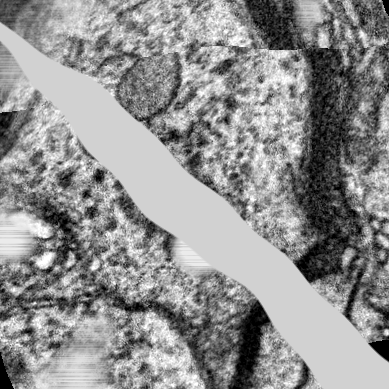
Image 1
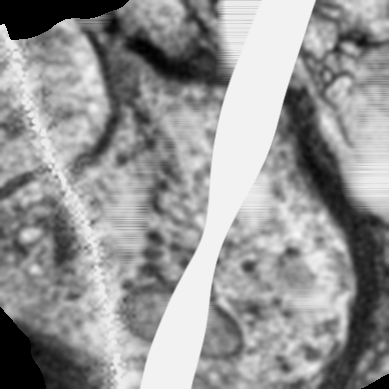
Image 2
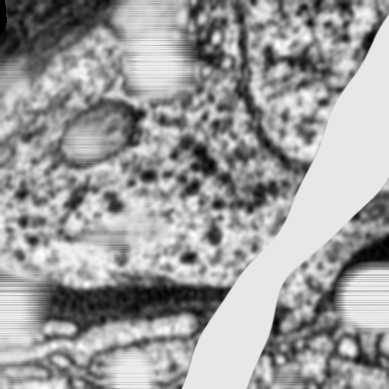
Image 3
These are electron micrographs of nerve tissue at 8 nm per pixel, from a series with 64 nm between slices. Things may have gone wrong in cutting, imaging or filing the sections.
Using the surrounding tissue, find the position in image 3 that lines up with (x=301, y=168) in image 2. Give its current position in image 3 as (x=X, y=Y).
(x=161, y=278)

